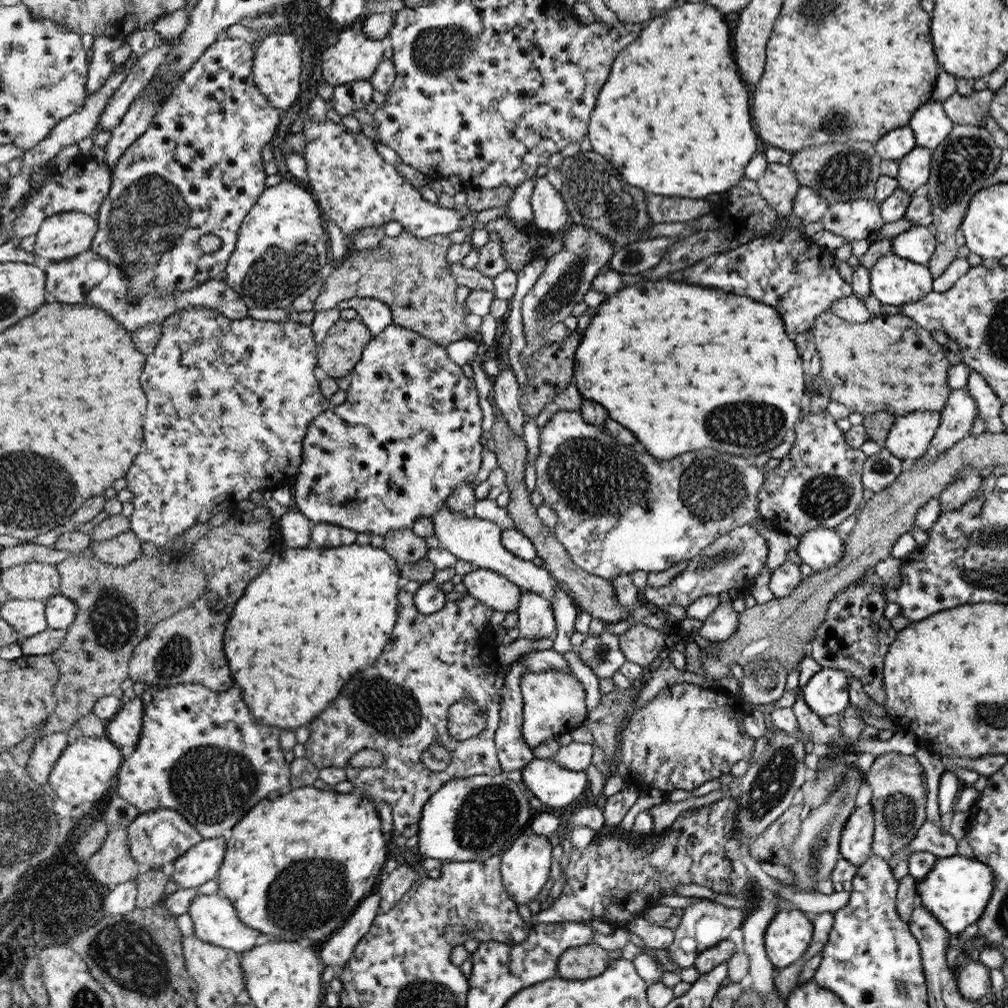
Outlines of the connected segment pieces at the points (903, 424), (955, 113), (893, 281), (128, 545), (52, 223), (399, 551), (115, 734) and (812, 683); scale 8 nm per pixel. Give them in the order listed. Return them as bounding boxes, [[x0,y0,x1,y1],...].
[[884,411,940,461],[941,92,988,127],[869,252,934,304],[93,531,142,566],[36,212,100,262],[384,528,429,564],[109,697,146,758],[801,668,849,716]]

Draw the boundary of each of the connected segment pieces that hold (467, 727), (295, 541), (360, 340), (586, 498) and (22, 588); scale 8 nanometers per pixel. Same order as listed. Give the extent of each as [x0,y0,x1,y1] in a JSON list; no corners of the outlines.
[[450,699,484,740],[278,511,313,548],[320,318,373,377],[534,412,767,580],[1,562,62,600]]

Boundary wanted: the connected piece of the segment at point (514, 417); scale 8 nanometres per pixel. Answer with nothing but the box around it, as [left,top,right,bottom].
[490,367,526,439]

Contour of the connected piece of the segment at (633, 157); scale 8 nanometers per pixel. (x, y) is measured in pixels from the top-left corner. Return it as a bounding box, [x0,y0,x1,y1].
[587,1,758,199]

